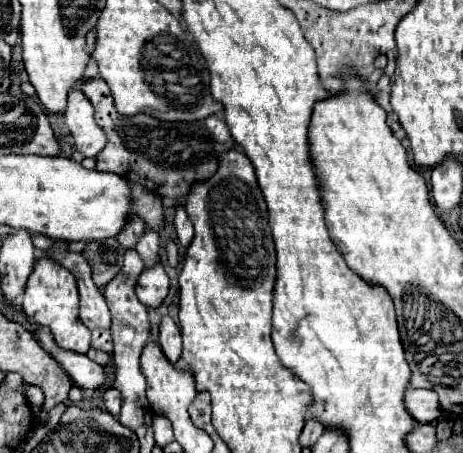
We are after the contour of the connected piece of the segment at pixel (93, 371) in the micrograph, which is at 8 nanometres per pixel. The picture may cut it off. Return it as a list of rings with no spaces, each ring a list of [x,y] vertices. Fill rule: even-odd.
[[[37,328],[37,336],[41,346],[63,366],[63,370],[71,376],[71,380],[75,382],[75,386],[79,388],[89,388],[89,390],[97,390],[103,388],[107,382],[107,374],[105,368],[99,366],[97,362],[89,360],[85,354],[75,354],[75,352],[65,352],[61,350],[55,342],[53,336],[49,336],[49,332],[45,328]]]

